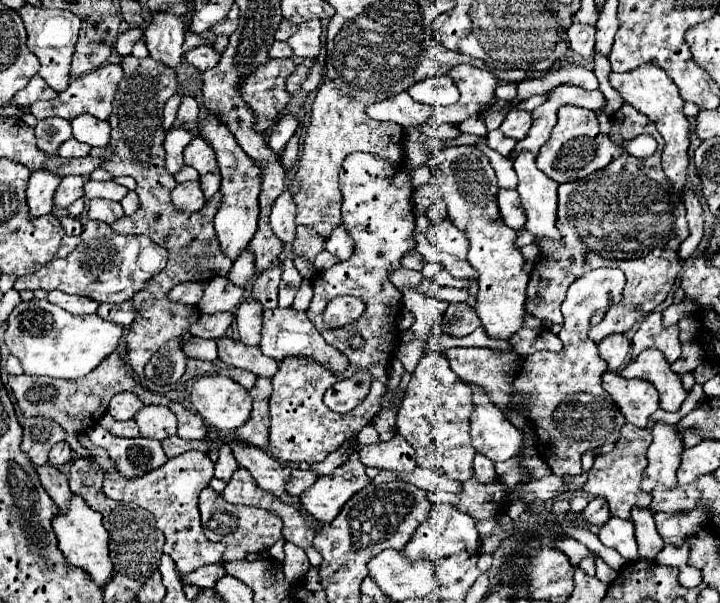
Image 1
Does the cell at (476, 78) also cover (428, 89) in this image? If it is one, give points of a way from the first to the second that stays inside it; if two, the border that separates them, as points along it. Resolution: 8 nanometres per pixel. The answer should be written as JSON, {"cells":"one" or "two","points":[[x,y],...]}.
{"cells":"two","points":[[433,108],[453,105],[459,99],[458,88],[454,85],[454,80],[448,77],[448,74]]}

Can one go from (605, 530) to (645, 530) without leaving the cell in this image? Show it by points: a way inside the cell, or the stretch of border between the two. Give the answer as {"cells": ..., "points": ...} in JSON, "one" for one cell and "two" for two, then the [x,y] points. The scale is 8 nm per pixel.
{"cells":"two","points":[[631,520],[635,527],[635,536],[638,544],[638,560]]}

